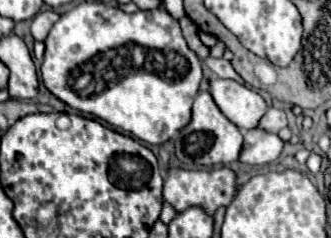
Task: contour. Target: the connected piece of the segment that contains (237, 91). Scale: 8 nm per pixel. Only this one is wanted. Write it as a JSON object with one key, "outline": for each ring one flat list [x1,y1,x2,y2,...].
{"outline":[[213,78,209,92,213,94,213,100,221,112,241,130,257,128,267,112,265,100,255,90,235,80]]}

